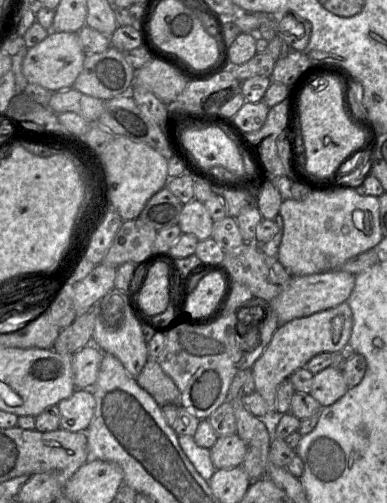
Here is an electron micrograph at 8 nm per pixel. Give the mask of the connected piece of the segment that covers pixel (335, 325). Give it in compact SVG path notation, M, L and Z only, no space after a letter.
M343 302L339 305L337 305L336 307L324 310L324 311L320 311L317 313L314 313L310 316L306 316L306 317L301 317L301 318L295 318L285 324L279 325L279 327L276 329L276 331L274 332L272 339L270 341L270 343L268 344L268 346L265 348L264 352L262 353L262 355L256 360L256 362L253 364L252 368L251 368L251 374L254 378L255 381L255 387L256 387L256 391L263 397L265 403L266 403L266 408L267 408L267 412L266 412L266 417L262 418L262 419L268 419L269 422L274 424L274 432L275 432L275 420L278 418L278 411L276 410L276 394L277 394L277 389L278 386L280 385L280 383L289 378L291 376L291 374L301 368L301 367L306 367L307 362L314 357L315 355L319 354L319 353L323 353L323 352L327 352L327 353L333 353L333 352L339 352L341 351L341 349L348 344L350 336L351 336L351 332L352 332L352 326L353 326L353 314L352 314L352 310L349 306L349 304L347 302Z

